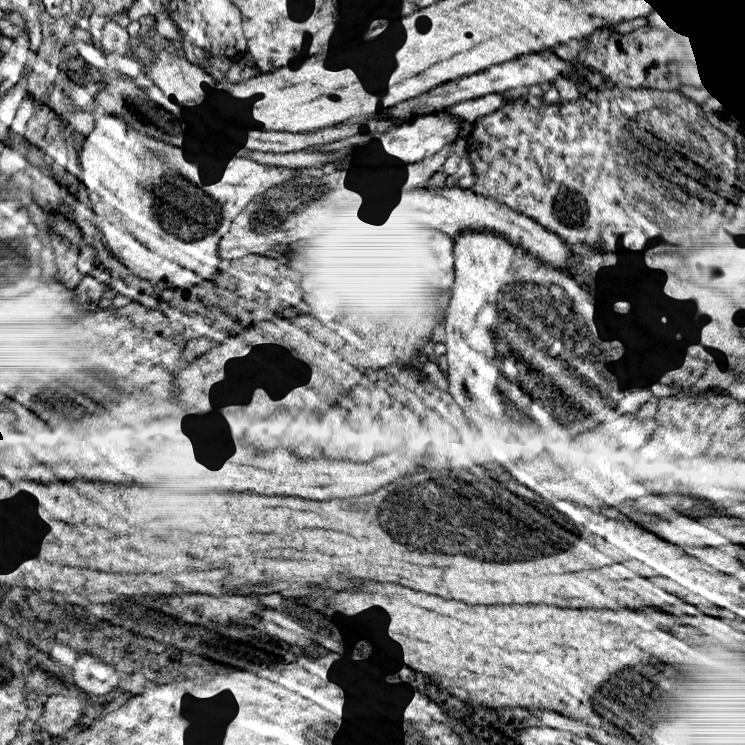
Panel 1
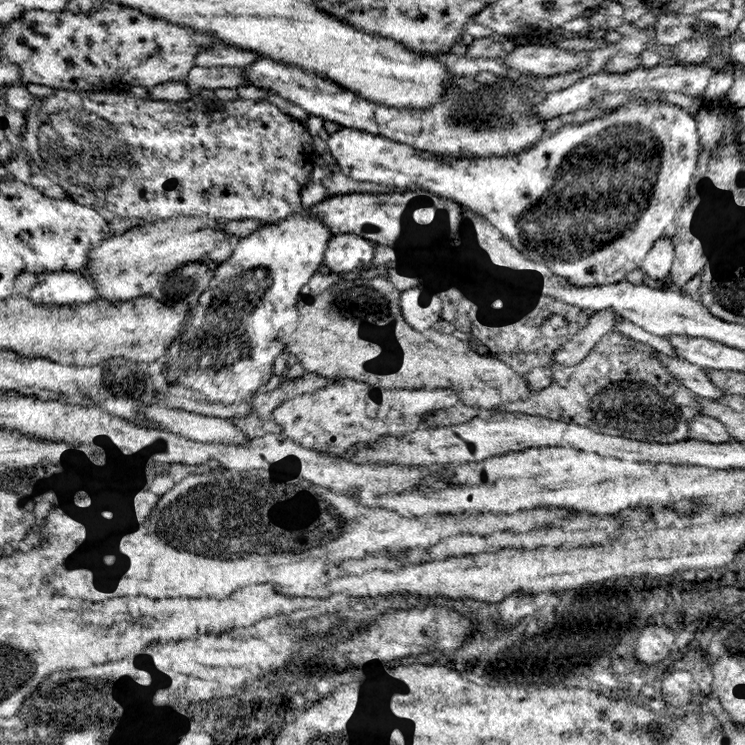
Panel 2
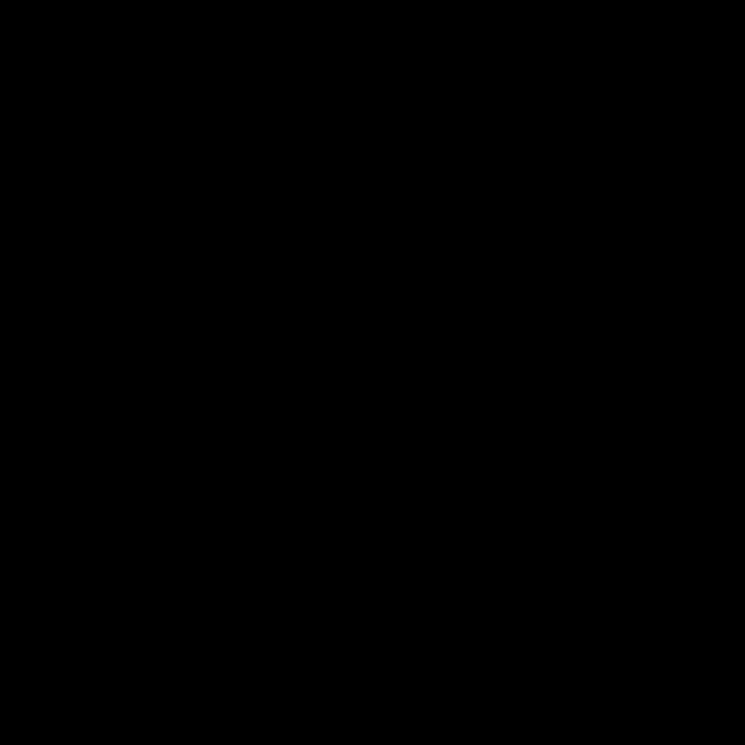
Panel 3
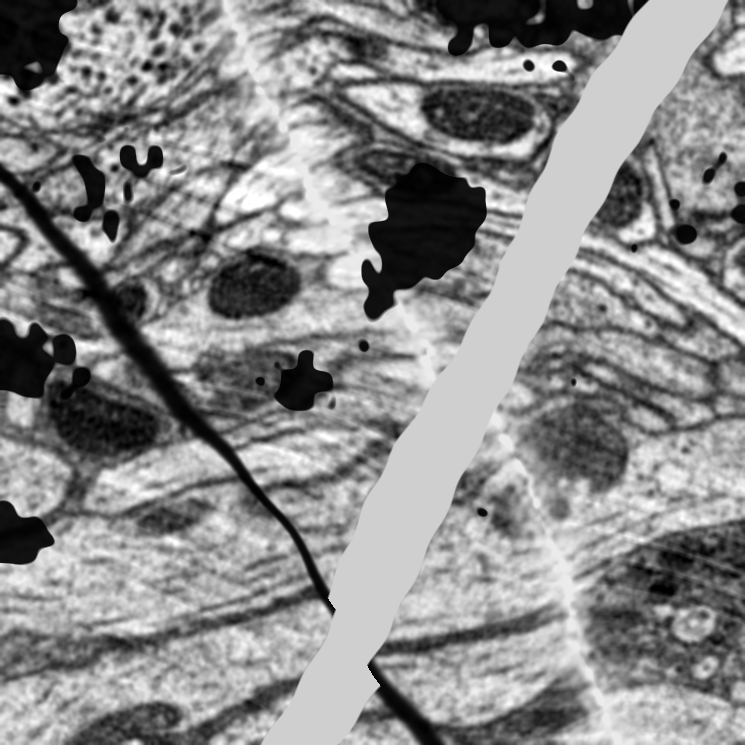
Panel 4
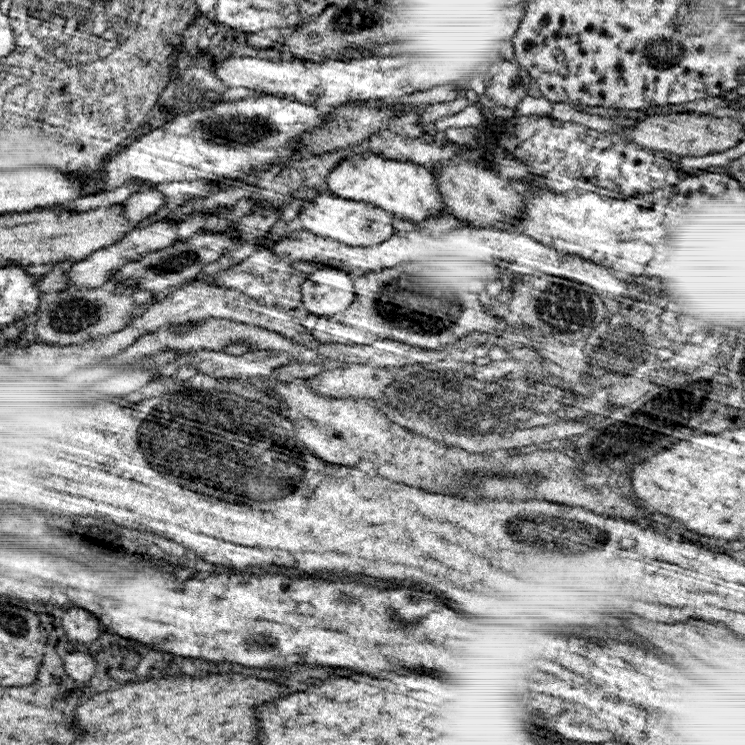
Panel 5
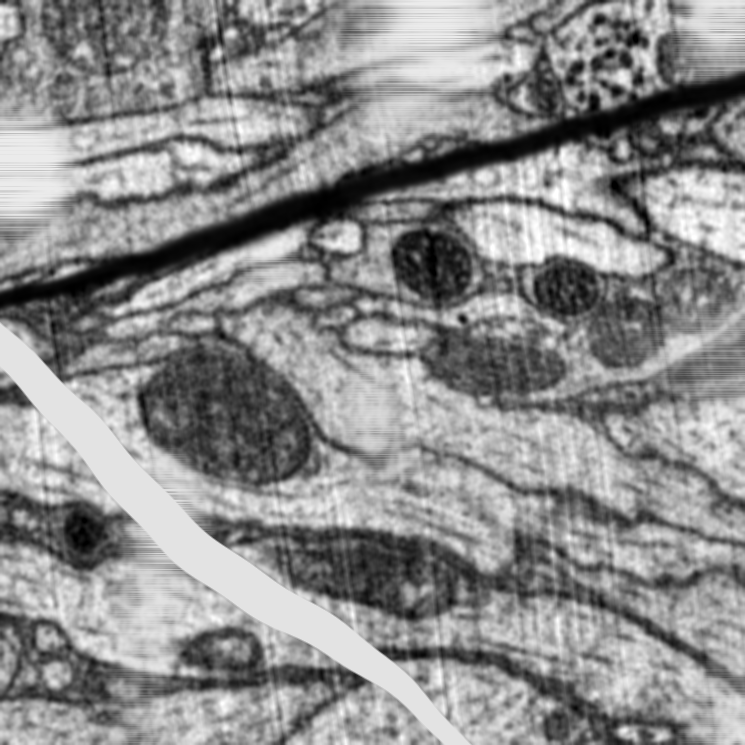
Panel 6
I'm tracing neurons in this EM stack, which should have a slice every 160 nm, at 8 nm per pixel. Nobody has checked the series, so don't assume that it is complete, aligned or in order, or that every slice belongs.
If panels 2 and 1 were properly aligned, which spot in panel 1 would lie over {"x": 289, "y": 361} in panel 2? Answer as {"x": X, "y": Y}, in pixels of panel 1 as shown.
{"x": 451, "y": 361}

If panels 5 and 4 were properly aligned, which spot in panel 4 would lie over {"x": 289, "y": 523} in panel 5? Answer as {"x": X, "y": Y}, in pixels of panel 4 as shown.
{"x": 489, "y": 575}

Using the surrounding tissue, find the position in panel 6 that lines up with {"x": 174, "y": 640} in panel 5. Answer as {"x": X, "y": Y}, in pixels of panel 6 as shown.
{"x": 152, "y": 654}

